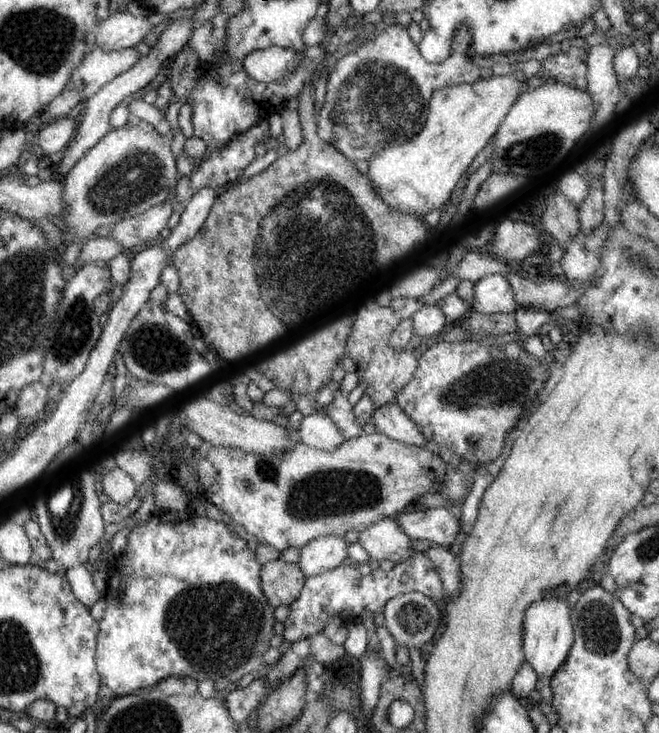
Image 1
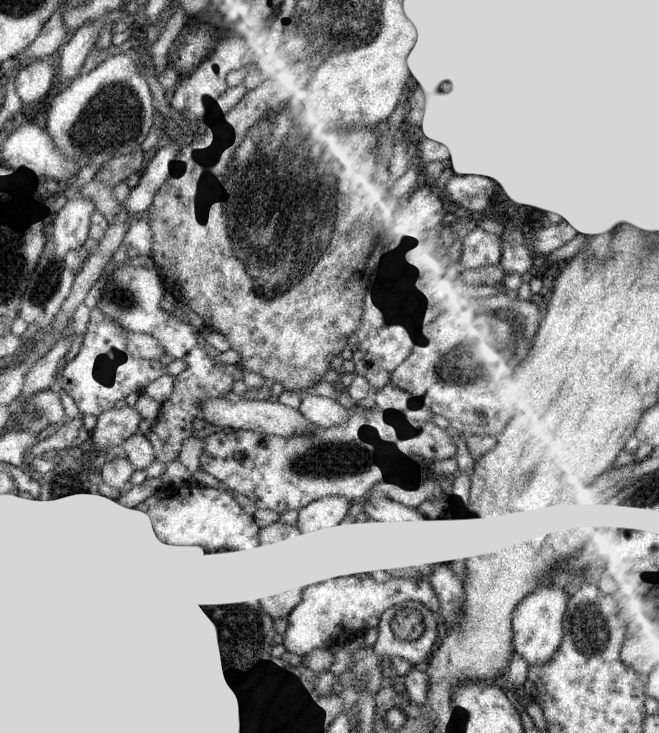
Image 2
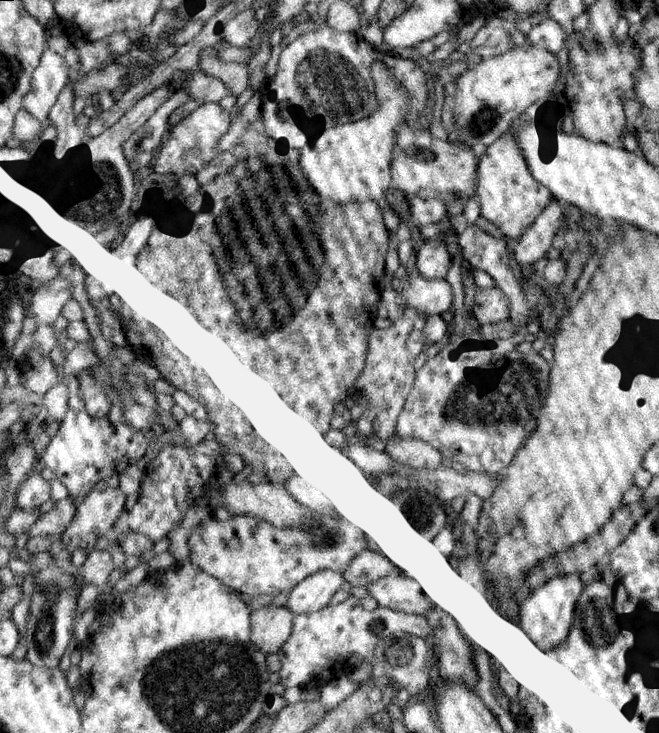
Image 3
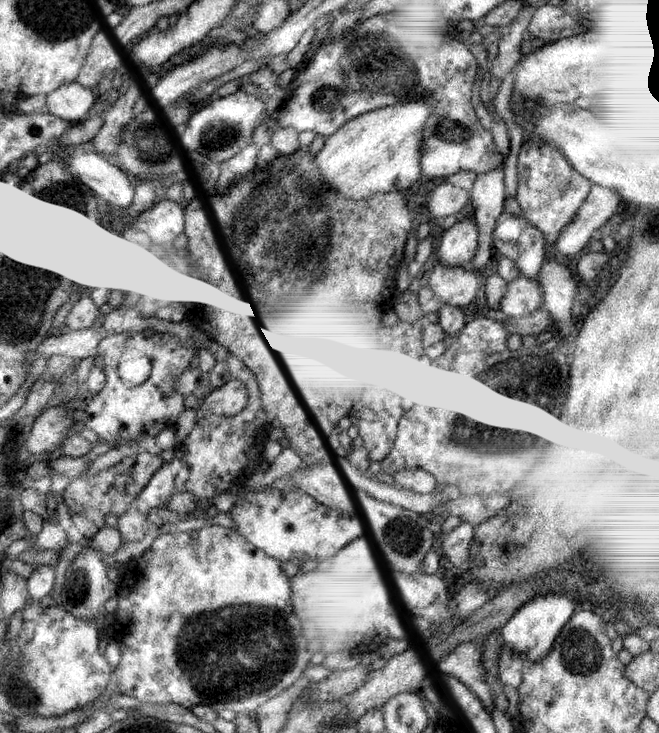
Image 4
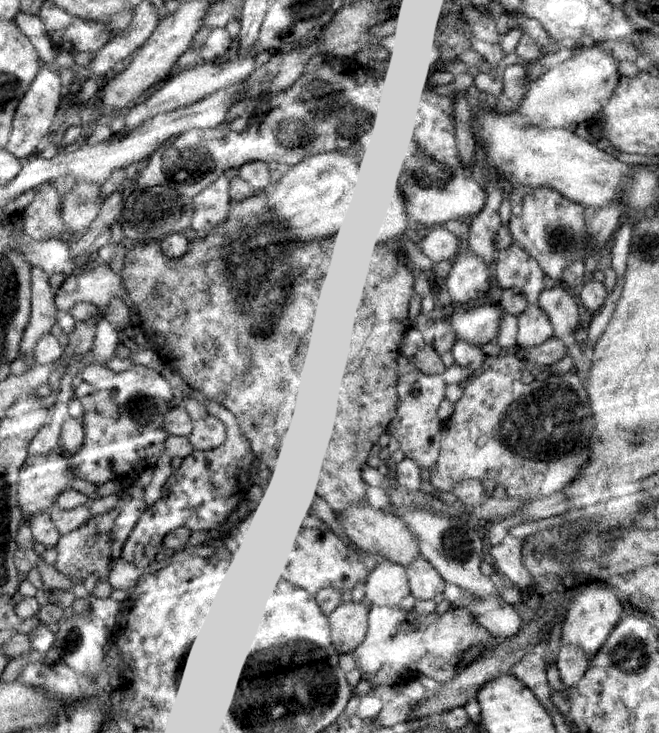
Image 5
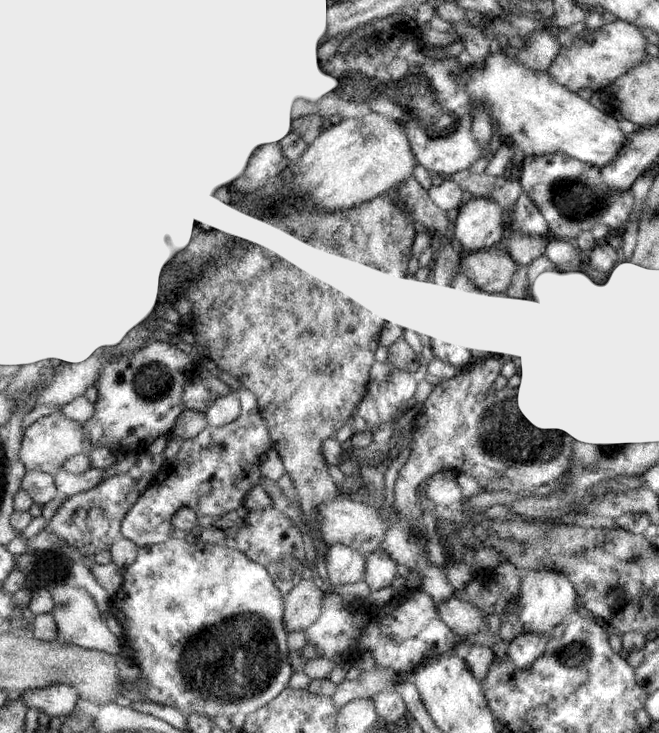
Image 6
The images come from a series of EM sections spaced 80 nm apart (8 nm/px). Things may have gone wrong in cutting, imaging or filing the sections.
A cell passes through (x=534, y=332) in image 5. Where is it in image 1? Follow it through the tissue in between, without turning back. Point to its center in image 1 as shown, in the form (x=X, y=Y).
(x=495, y=294)

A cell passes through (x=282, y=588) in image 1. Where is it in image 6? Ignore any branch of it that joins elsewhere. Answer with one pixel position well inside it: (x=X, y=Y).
(x=304, y=605)

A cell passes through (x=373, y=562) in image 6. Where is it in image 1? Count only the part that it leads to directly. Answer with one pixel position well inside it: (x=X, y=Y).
(x=440, y=526)

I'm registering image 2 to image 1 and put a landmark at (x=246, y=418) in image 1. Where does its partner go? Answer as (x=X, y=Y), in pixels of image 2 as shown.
(x=243, y=399)

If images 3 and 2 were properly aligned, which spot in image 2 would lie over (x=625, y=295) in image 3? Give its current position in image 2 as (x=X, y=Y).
(x=630, y=236)

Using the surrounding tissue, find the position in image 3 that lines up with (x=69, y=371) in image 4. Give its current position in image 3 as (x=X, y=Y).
(x=31, y=404)

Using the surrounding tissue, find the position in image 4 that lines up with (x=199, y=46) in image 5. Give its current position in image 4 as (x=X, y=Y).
(x=245, y=14)

